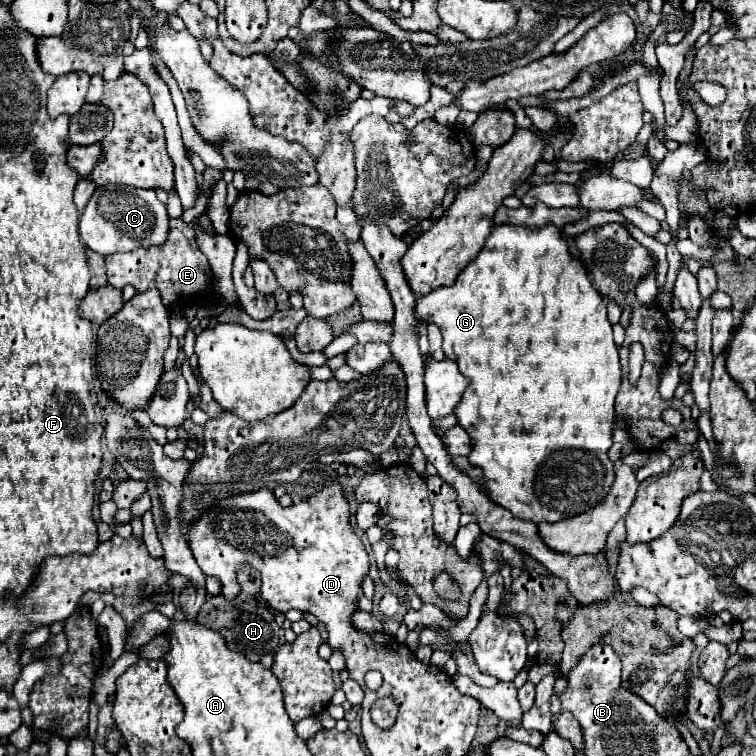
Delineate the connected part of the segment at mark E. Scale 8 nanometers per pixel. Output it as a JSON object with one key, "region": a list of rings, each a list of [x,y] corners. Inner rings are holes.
{"region":[[[182,218],[178,220],[170,220],[170,234],[168,234],[168,240],[158,246],[158,248],[138,248],[138,250],[132,250],[132,252],[126,252],[126,254],[114,254],[114,256],[106,256],[106,268],[108,268],[108,282],[114,286],[114,288],[124,288],[126,284],[132,284],[138,292],[144,292],[148,288],[156,288],[160,290],[162,294],[162,302],[166,306],[174,304],[176,300],[186,300],[186,298],[192,298],[192,296],[206,296],[208,292],[212,292],[212,272],[210,272],[210,266],[204,258],[204,254],[198,250],[196,246],[196,238],[194,238],[194,226],[196,222],[192,224],[186,224]]]}

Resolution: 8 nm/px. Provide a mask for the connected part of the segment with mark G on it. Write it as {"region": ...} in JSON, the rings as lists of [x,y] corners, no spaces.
{"region":[[[510,224],[494,226],[478,258],[474,258],[468,270],[462,270],[462,274],[458,274],[454,286],[434,290],[428,296],[418,298],[414,306],[414,316],[420,324],[426,322],[426,324],[436,324],[440,328],[442,350],[446,358],[454,360],[460,372],[470,380],[466,392],[462,394],[462,400],[454,408],[454,414],[458,418],[458,424],[470,436],[472,452],[468,454],[468,462],[470,466],[482,470],[482,488],[494,504],[510,510],[514,518],[530,520],[538,524],[542,520],[560,522],[560,520],[578,516],[582,512],[588,512],[608,496],[614,482],[614,466],[612,466],[612,460],[608,458],[608,450],[612,446],[612,430],[614,430],[614,416],[616,416],[614,398],[620,388],[618,348],[612,338],[612,324],[608,322],[606,306],[600,292],[594,288],[584,266],[570,256],[568,246],[566,242],[562,242],[562,238],[558,238],[558,228],[554,224],[548,224],[540,230],[530,230],[526,226],[510,226]]]}

